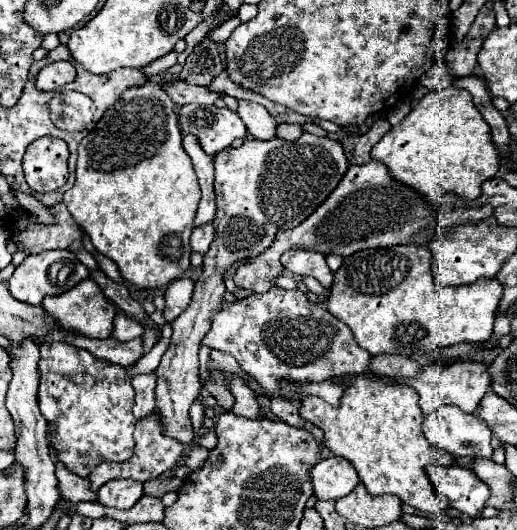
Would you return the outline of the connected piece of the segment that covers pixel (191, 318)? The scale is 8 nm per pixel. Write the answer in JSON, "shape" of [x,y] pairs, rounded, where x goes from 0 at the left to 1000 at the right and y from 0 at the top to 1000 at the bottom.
{"shape":[[[588,253],[573,268],[553,264],[472,264],[464,279],[433,279],[414,294],[414,362],[418,362],[418,415],[414,415],[414,457],[406,472],[395,479],[391,513],[379,528],[375,558],[368,577],[333,608],[333,645],[317,664],[309,691],[302,694],[302,777],[317,796],[317,819],[348,830],[352,838],[371,838],[375,815],[368,796],[368,766],[387,747],[387,717],[383,717],[383,657],[391,638],[406,619],[406,600],[418,592],[418,581],[433,566],[433,517],[472,491],[487,491],[503,483],[530,460],[534,438],[542,430],[569,430],[584,423],[654,351],[665,325],[673,321],[673,302],[665,294],[662,272],[642,260],[615,260],[607,253]]]}

